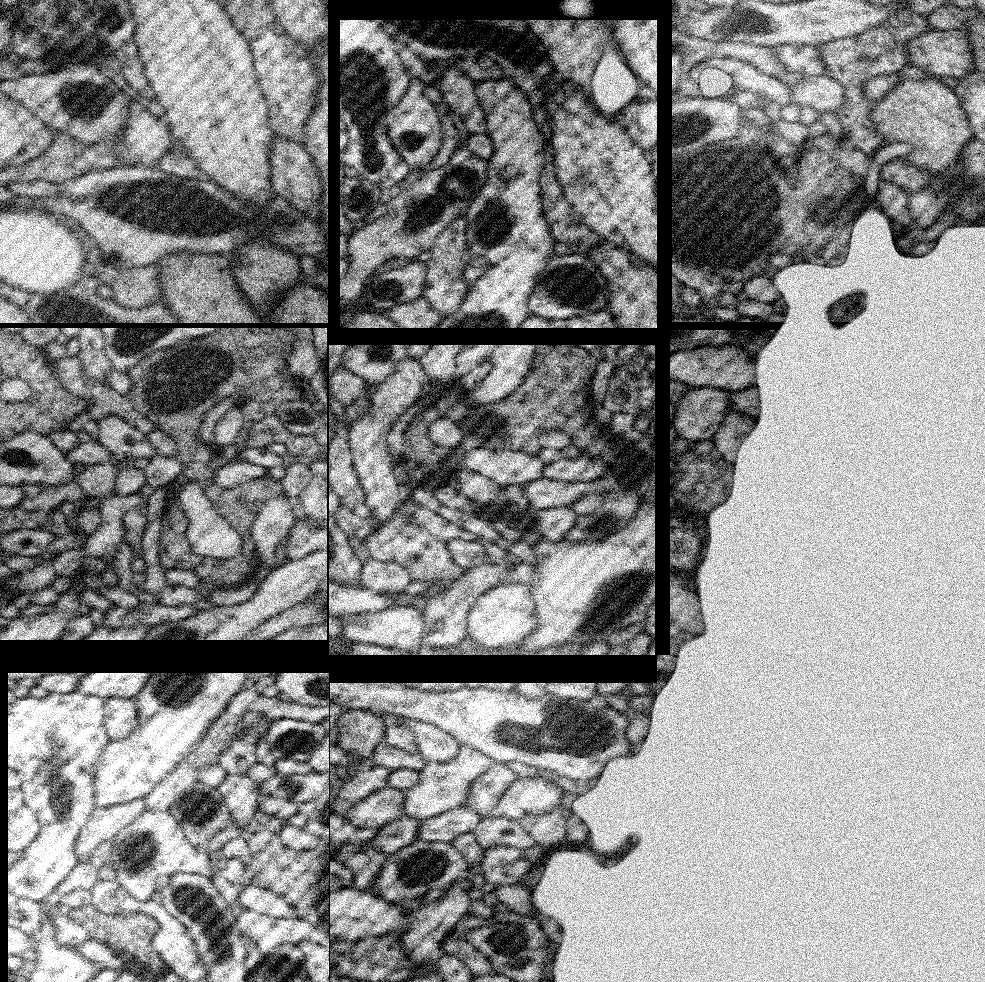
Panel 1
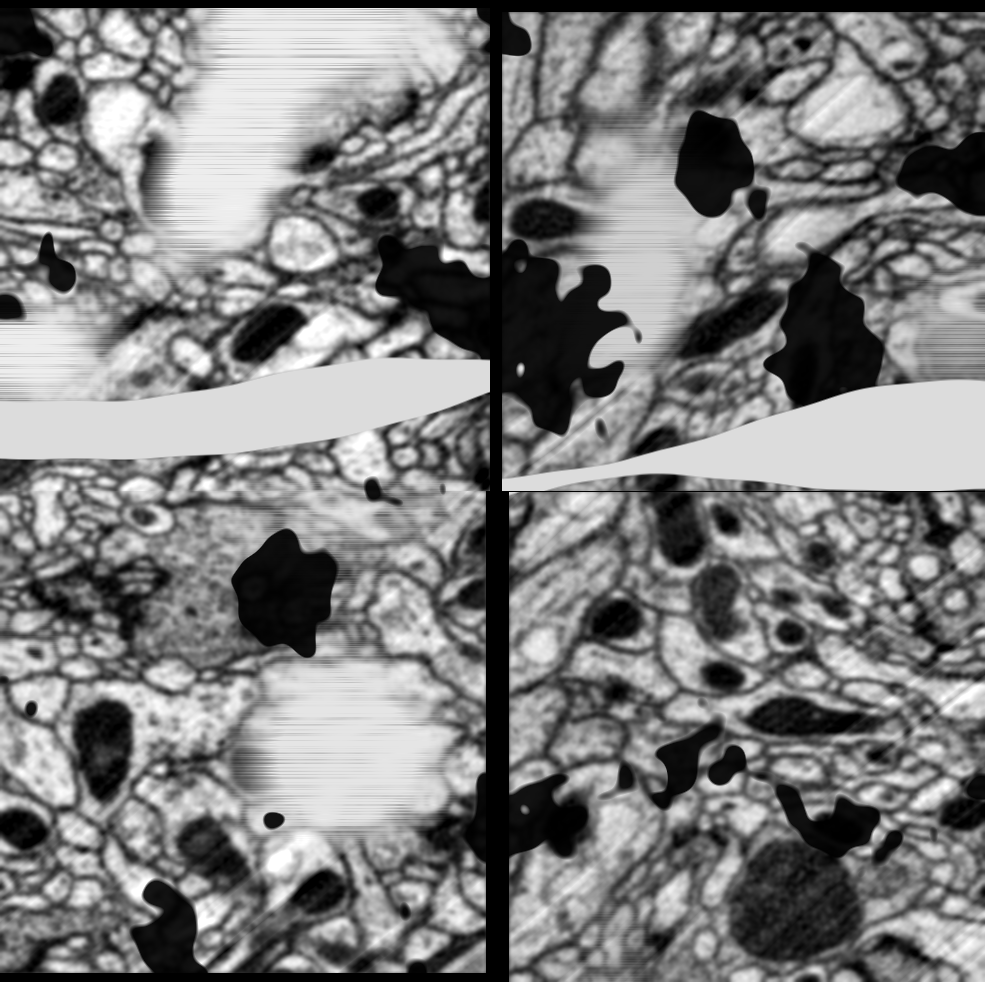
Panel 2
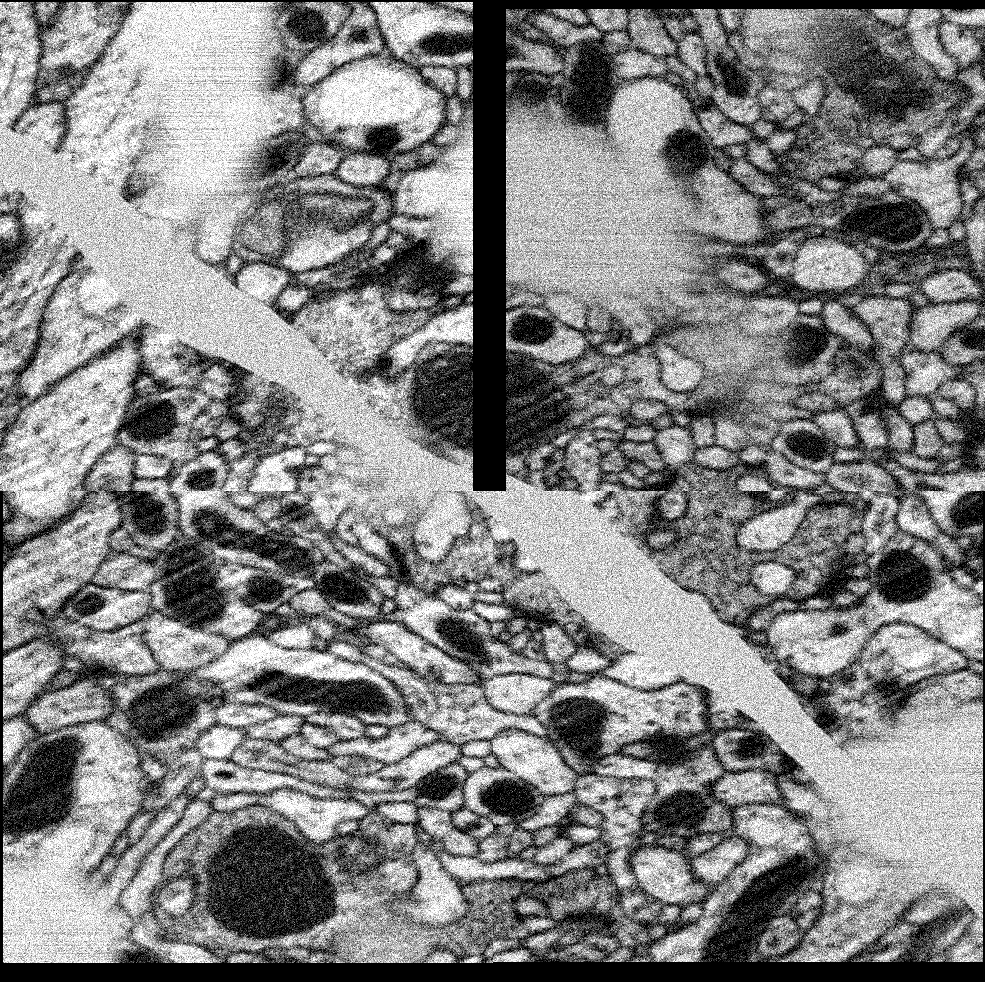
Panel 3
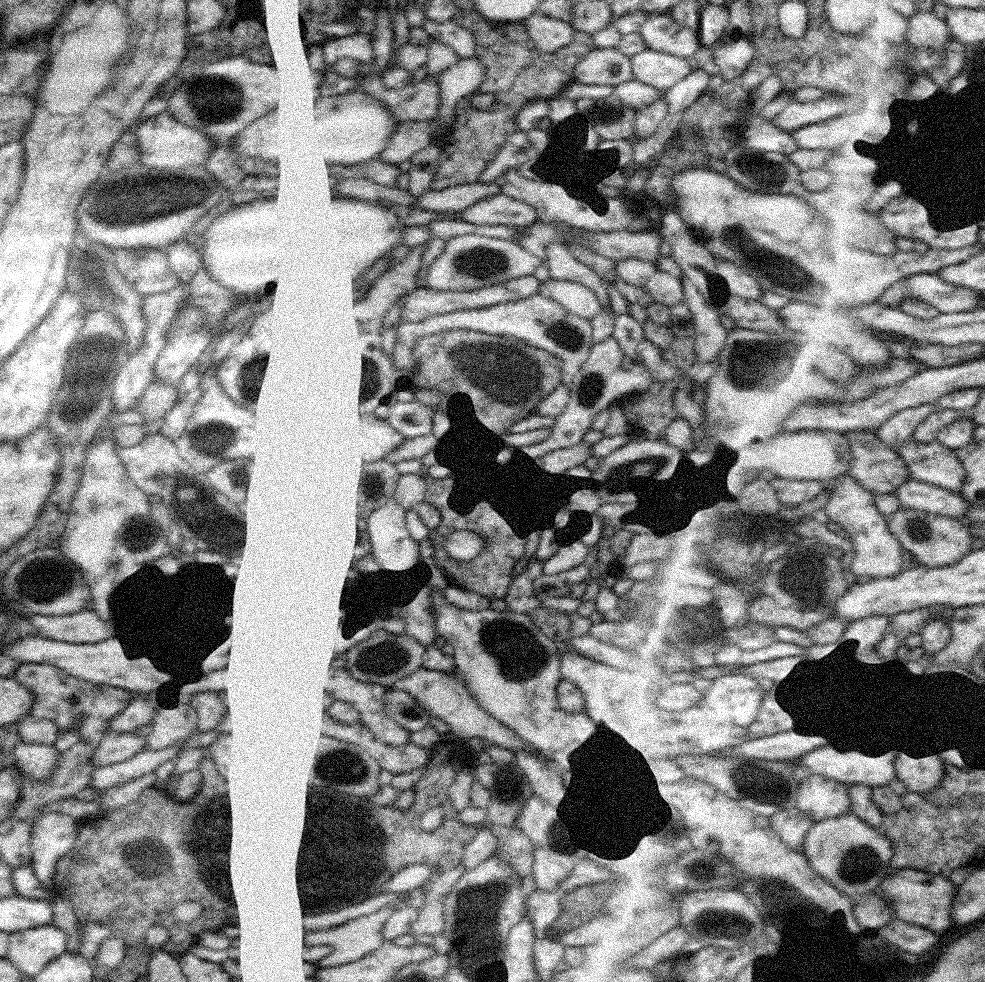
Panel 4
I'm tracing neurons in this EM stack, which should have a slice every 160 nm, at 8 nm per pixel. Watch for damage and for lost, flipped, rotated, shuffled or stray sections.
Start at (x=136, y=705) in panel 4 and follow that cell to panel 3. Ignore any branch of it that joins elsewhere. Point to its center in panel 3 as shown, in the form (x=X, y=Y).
(x=240, y=716)

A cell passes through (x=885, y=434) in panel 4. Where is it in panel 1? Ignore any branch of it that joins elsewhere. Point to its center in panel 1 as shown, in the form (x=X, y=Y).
(x=434, y=745)

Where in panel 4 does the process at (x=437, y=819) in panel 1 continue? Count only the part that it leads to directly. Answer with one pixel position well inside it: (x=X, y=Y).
(x=914, y=495)

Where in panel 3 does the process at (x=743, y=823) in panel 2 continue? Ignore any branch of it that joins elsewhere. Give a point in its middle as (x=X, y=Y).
(x=226, y=779)

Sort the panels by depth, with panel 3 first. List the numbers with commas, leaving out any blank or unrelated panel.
3, 2, 1, 4

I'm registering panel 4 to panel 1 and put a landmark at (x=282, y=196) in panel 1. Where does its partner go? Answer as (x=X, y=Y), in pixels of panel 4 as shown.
(x=18, y=187)

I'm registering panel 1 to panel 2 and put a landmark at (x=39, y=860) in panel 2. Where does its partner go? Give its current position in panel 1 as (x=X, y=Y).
(x=127, y=864)

